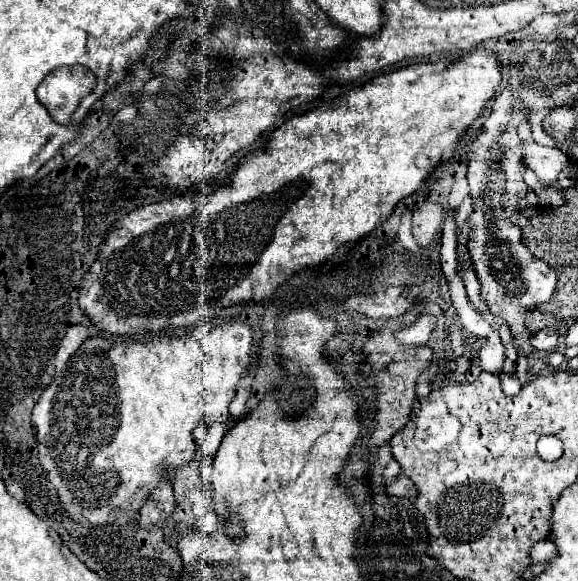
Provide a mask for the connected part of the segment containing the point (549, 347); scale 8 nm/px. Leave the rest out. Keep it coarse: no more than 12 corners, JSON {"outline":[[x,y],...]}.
{"outline":[[545,327],[533,334],[537,352],[552,352],[559,343],[559,333]]}

